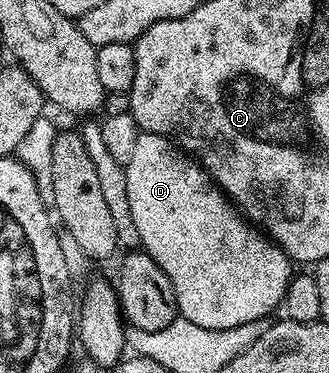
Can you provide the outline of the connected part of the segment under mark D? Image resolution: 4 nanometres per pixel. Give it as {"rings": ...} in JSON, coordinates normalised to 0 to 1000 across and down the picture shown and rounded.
{"rings":[[[441,351],[416,367],[404,424],[380,445],[392,571],[404,571],[404,595],[416,601],[422,662],[514,743],[553,853],[611,882],[681,887],[812,855],[821,834],[857,815],[891,735],[891,697],[729,574],[629,456],[556,397],[495,362]]]}

